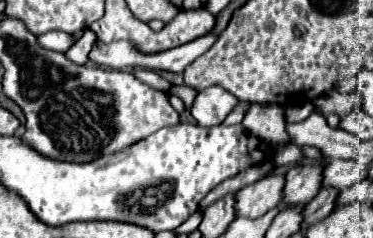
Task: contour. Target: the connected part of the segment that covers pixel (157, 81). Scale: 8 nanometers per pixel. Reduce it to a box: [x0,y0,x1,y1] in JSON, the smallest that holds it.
[133,69,172,91]

